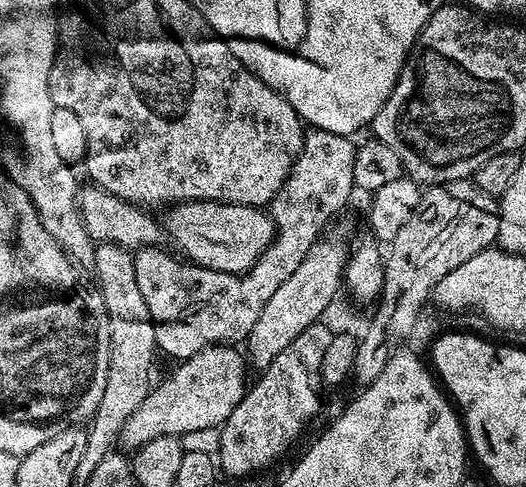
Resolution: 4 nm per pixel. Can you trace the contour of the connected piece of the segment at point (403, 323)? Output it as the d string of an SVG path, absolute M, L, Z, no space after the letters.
M461 178L451 182L441 182L439 186L428 186L422 191L419 204L412 212L411 219L400 228L399 234L389 243L383 266L385 279L382 281L382 297L380 297L373 315L378 318L390 318L400 326L400 336L405 341L413 337L414 326L420 312L434 293L434 286L452 272L452 268L460 268L464 260L472 260L476 252L491 249L498 240L498 202L489 194L485 194L473 180Z

